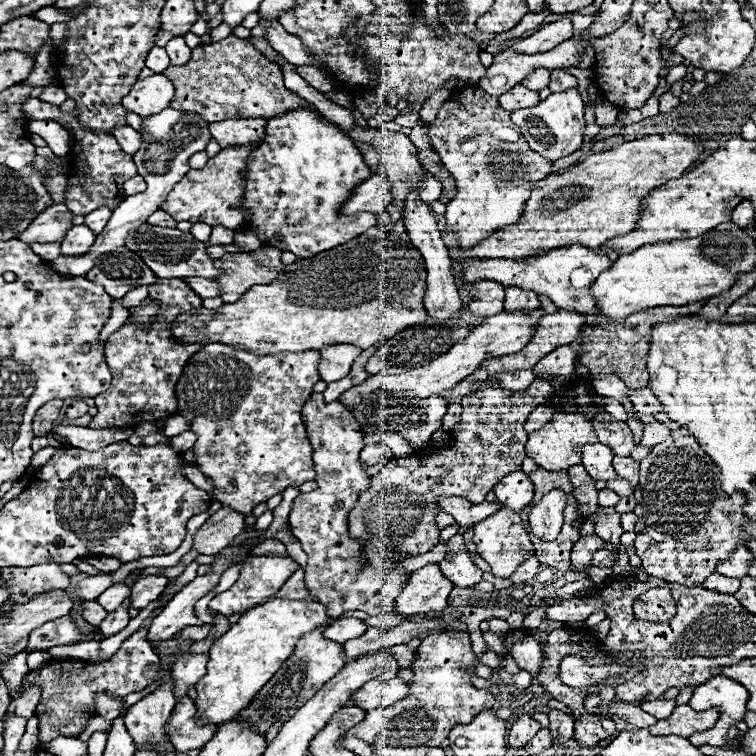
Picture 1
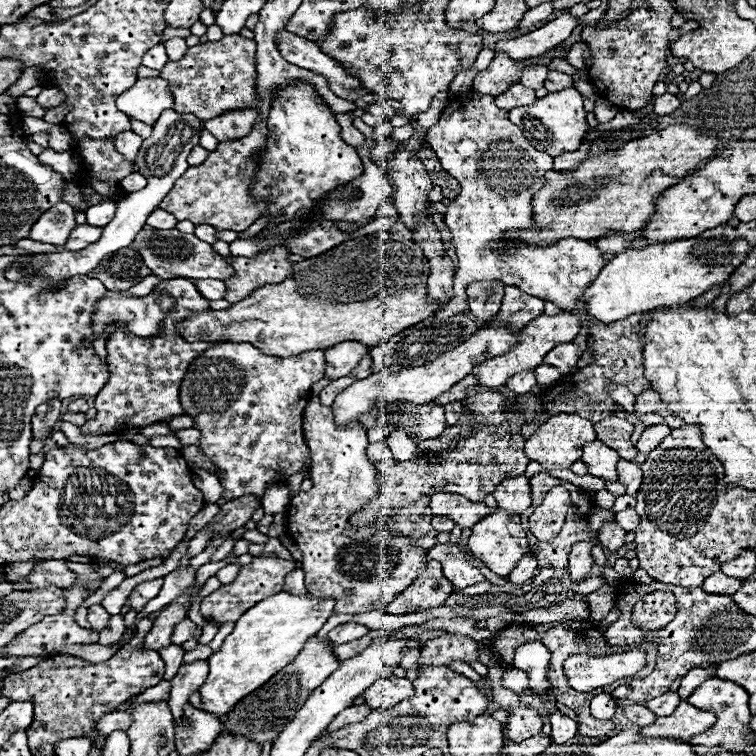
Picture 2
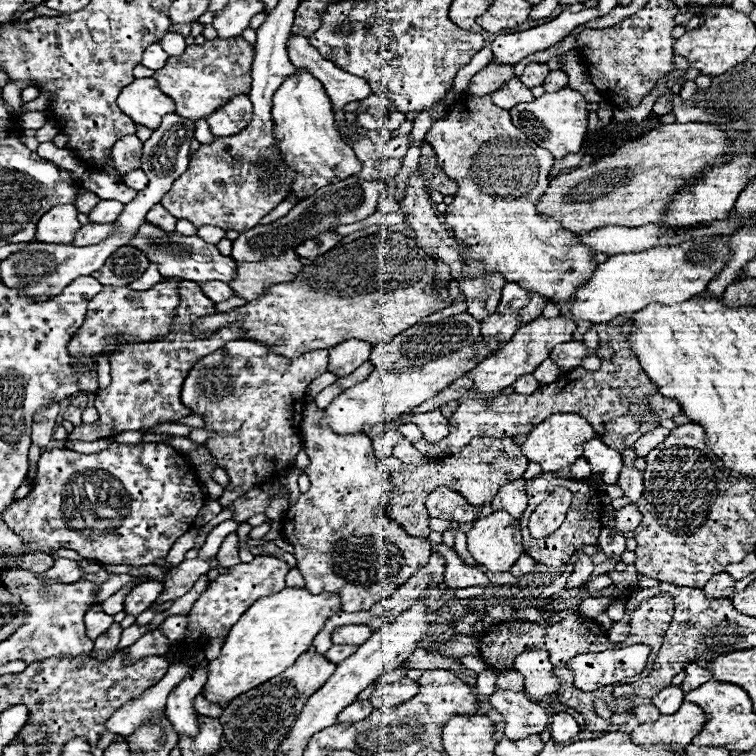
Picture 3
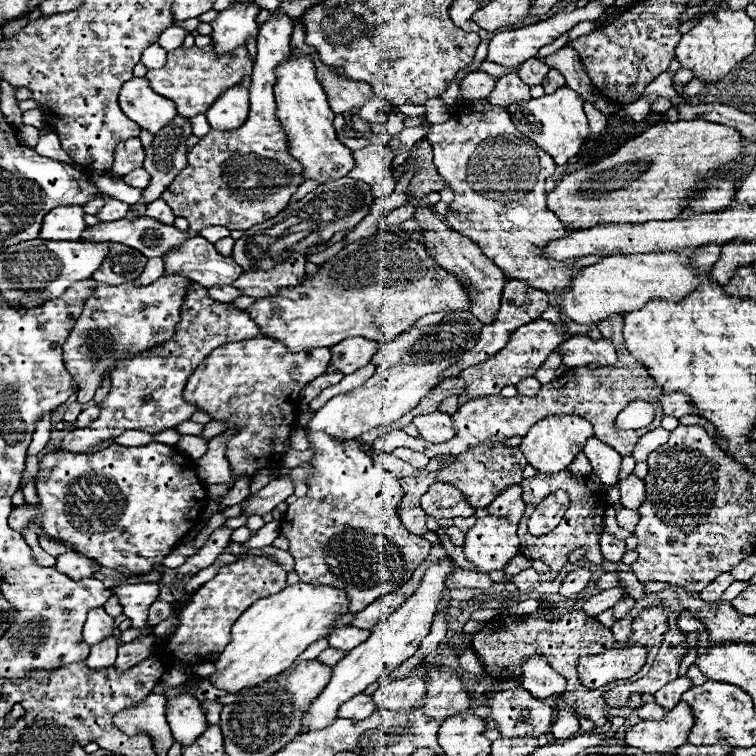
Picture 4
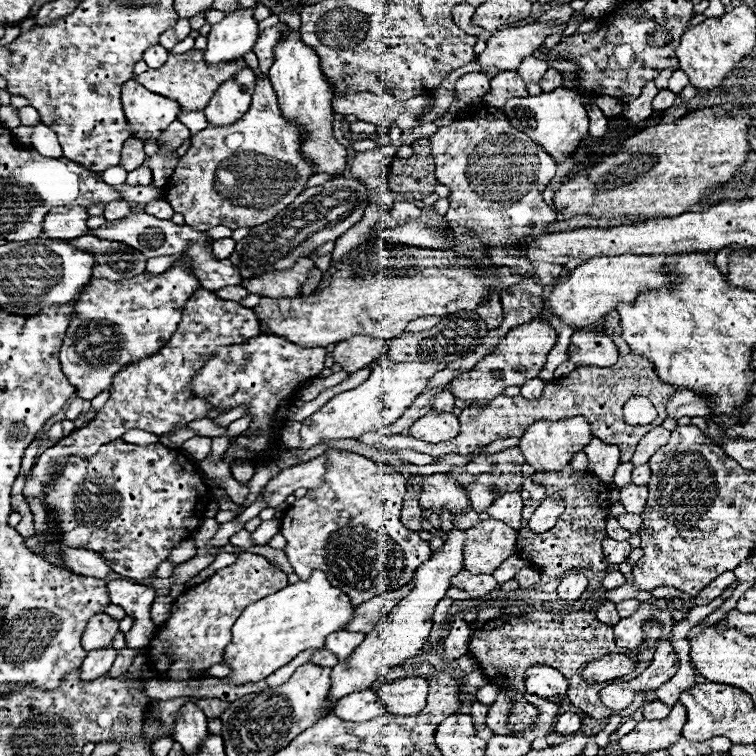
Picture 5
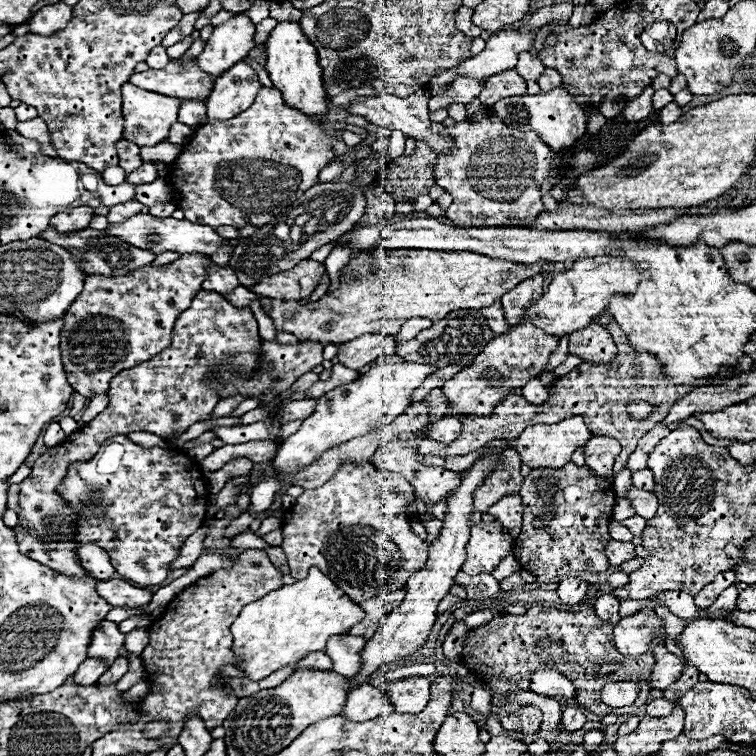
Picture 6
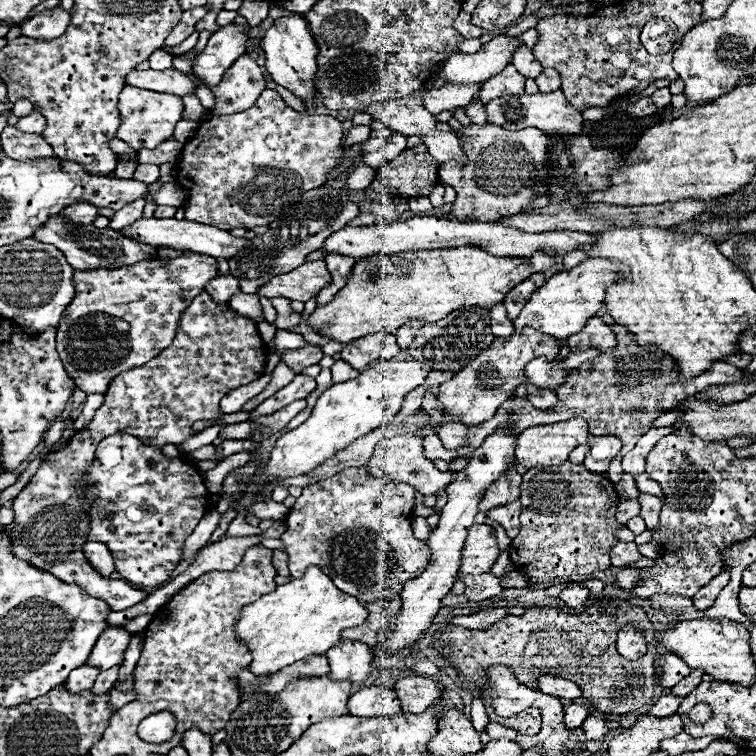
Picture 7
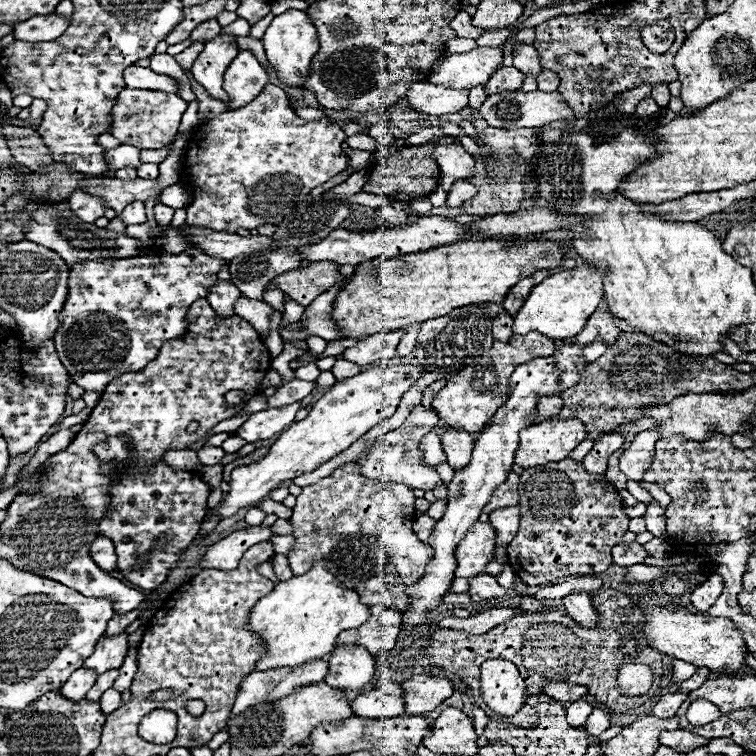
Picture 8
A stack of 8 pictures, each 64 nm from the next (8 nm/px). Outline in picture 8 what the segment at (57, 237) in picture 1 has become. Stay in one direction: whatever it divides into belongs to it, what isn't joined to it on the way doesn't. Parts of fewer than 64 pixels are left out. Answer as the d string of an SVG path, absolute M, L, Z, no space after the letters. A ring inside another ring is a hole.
M74 192L70 196L70 206L72 210L84 220L84 222L94 222L96 218L104 216L108 204L104 200L100 200L98 196L86 194L86 192Z

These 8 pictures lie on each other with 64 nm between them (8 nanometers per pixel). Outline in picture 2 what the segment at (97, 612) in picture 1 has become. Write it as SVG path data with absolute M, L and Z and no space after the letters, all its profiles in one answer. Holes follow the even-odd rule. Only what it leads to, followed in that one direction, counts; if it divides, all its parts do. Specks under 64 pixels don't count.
M94 604L94 606L88 608L86 620L90 622L90 630L102 632L102 630L106 628L106 624L108 624L108 618L110 618L110 614L108 614L100 604Z

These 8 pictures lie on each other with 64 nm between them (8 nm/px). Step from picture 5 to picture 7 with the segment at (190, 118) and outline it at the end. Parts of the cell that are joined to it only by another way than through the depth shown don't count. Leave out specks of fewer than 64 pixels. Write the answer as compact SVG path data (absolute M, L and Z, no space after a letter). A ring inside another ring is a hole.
M194 94L184 96L184 118L196 118L196 120L204 118L204 108Z

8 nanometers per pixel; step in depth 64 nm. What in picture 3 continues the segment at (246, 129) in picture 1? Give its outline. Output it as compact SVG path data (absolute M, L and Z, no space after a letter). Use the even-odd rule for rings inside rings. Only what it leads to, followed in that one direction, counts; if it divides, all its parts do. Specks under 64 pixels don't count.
M236 94L216 108L216 112L212 112L206 120L214 136L228 136L244 130L248 118L252 118L252 104L246 94Z

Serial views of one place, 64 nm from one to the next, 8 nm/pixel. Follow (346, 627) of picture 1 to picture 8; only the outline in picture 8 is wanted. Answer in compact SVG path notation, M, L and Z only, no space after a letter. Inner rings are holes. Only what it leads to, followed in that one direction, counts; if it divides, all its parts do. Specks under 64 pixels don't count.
M346 646L344 650L336 650L328 664L330 670L324 682L334 688L360 692L372 682L374 658L366 650L360 650L360 646Z

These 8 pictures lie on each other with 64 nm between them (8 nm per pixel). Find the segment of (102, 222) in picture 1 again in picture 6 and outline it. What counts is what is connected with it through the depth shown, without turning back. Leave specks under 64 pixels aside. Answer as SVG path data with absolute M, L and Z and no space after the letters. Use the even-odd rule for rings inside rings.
M138 200L126 202L124 206L112 206L112 210L108 214L108 220L110 220L110 224L120 224L120 222L128 220L132 214L140 214L142 208L144 208L144 204L140 204Z

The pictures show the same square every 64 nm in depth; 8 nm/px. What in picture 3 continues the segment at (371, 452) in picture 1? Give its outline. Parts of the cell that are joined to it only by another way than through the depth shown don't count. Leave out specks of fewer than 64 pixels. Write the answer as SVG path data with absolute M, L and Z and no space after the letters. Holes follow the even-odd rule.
M392 430L386 432L382 438L374 440L372 446L374 446L376 458L386 458L386 456L390 456L392 454L392 448L394 448L396 444L400 444L400 442L404 442L404 436L398 434L398 432L392 432Z

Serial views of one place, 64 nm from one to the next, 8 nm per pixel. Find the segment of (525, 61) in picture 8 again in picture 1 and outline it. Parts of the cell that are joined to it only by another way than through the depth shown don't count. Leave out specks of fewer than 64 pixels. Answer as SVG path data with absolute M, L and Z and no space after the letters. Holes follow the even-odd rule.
M536 68L532 70L520 84L522 86L528 86L530 90L542 90L548 86L548 78L550 78L550 70L544 70L544 68Z

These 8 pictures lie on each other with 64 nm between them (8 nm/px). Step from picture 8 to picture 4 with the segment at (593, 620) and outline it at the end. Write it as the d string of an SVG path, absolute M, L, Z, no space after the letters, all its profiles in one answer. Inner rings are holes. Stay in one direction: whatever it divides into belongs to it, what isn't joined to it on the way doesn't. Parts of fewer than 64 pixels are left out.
M586 566L576 568L576 570L572 570L572 572L566 574L566 578L564 578L558 594L564 596L564 598L576 598L586 588L588 580L590 580L590 570Z

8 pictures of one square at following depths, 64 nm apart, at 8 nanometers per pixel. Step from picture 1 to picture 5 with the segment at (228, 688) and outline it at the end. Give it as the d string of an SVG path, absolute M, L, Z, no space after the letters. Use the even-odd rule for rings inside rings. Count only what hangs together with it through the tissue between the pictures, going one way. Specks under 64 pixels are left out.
M314 570L306 582L288 584L286 588L250 604L234 622L232 642L226 650L226 664L232 668L228 682L258 682L292 662L304 650L322 650L324 638L344 630L354 620L354 606L348 596L332 586L328 578Z

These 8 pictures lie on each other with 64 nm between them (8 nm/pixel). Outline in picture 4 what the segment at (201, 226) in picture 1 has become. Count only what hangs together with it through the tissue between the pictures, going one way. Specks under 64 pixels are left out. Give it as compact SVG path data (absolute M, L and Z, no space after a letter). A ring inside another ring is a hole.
M208 226L208 228L204 228L204 230L200 230L198 232L202 238L206 238L208 242L218 242L218 240L222 240L222 238L228 238L230 236L230 230L228 228L224 228L224 226Z

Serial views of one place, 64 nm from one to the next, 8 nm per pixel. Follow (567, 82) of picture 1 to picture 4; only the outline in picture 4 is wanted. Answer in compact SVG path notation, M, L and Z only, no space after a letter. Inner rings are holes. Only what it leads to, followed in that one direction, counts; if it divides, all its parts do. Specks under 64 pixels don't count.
M550 70L548 74L546 74L546 78L542 80L542 88L544 89L545 94L551 94L560 88L560 86L564 86L566 82L564 82L564 76L558 72L558 70Z

